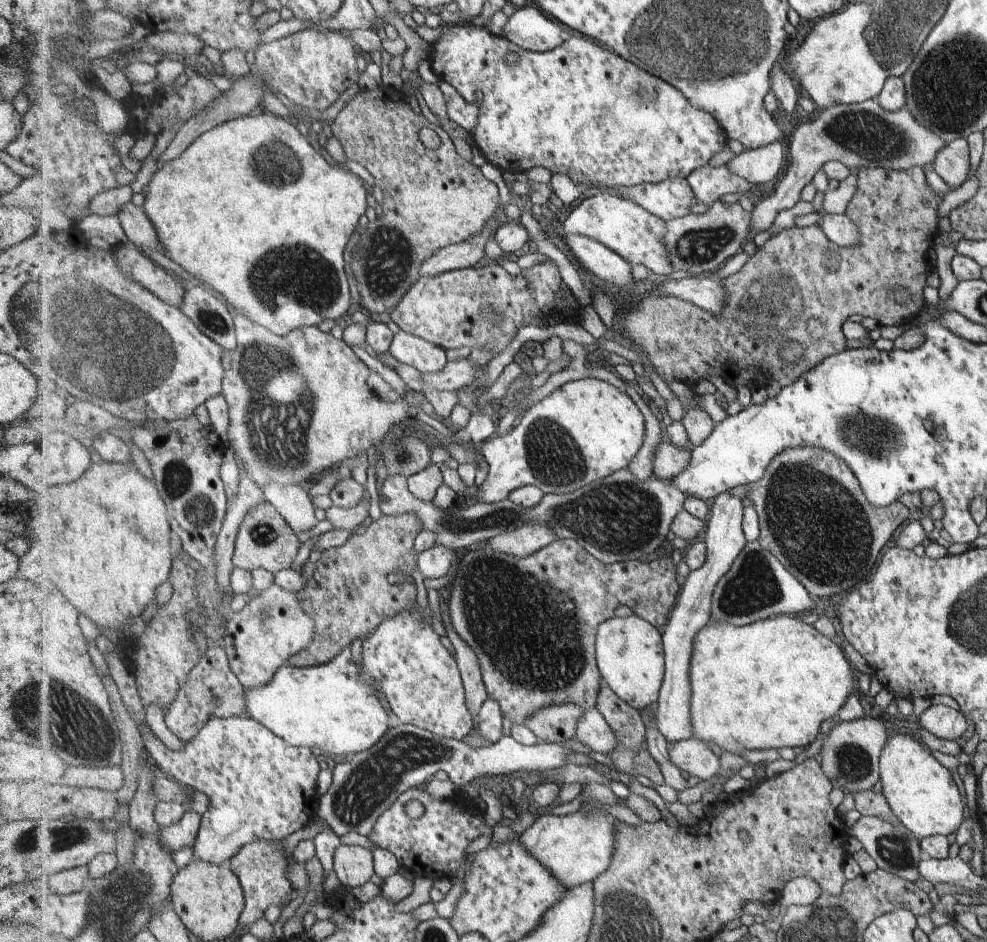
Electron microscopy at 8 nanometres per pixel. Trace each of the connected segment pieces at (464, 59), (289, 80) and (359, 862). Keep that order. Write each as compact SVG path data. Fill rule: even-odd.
M450 26L445 28L440 38L432 44L433 53L431 56L432 70L437 75L438 80L451 83L470 103L479 103L480 108L479 124L473 136L475 144L483 153L485 158L501 171L528 172L535 167L548 168L553 174L565 173L562 168L569 169L571 178L576 182L578 189L582 193L589 182L598 182L604 188L609 187L632 187L644 182L658 183L668 178L688 176L703 168L711 162L711 158L721 152L721 148L726 145L729 135L719 124L719 121L707 111L696 109L691 101L671 83L665 82L662 78L652 75L649 71L639 65L624 59L620 54L609 48L603 49L595 39L589 40L586 35L571 37L557 48L550 51L530 51L519 46L505 36L493 34L486 26ZM507 52L516 52L519 60L513 66L505 64ZM477 92L483 93L482 101L477 100Z
M327 29L321 32L299 31L259 46L251 71L257 73L267 87L276 88L289 100L325 113L341 92L360 82L361 73L357 69L359 52L353 40L343 32Z
M339 845L333 869L344 886L357 888L369 882L376 874L374 851L358 845Z

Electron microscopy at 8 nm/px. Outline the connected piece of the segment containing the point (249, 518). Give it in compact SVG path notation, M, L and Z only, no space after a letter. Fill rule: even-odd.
M268 501L249 507L249 512L238 522L233 560L236 567L253 570L264 568L275 576L279 571L290 569L299 554L299 538L290 523Z

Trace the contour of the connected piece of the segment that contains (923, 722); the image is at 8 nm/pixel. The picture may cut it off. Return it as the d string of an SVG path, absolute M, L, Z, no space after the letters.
M929 705L919 716L918 724L922 730L940 739L953 741L965 732L966 720L959 712L946 705Z

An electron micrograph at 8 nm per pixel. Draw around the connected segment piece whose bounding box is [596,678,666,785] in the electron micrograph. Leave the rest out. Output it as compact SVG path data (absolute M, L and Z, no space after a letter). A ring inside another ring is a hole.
M602 678L602 689L598 694L596 708L599 709L599 712L607 719L607 722L612 726L612 729L618 736L619 744L613 752L607 755L616 770L623 775L646 776L654 785L665 785L666 780L662 768L659 768L656 758L649 752L648 748L643 746L643 742L647 740L646 725L643 724L641 711L631 706L626 700L623 700L611 686L609 686L605 678Z

